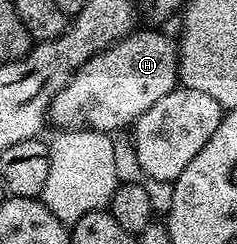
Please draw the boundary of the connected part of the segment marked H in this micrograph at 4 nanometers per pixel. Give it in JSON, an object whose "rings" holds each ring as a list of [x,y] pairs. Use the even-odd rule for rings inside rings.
{"rings":[[[148,28],[131,32],[126,38],[122,38],[118,43],[112,44],[106,50],[94,54],[84,65],[76,71],[70,78],[70,82],[54,98],[54,102],[48,107],[48,120],[56,123],[57,129],[66,128],[89,128],[99,132],[116,134],[119,128],[127,129],[136,123],[136,119],[158,98],[166,98],[178,86],[180,78],[180,49],[177,41],[172,40],[164,32],[155,32]]]}

